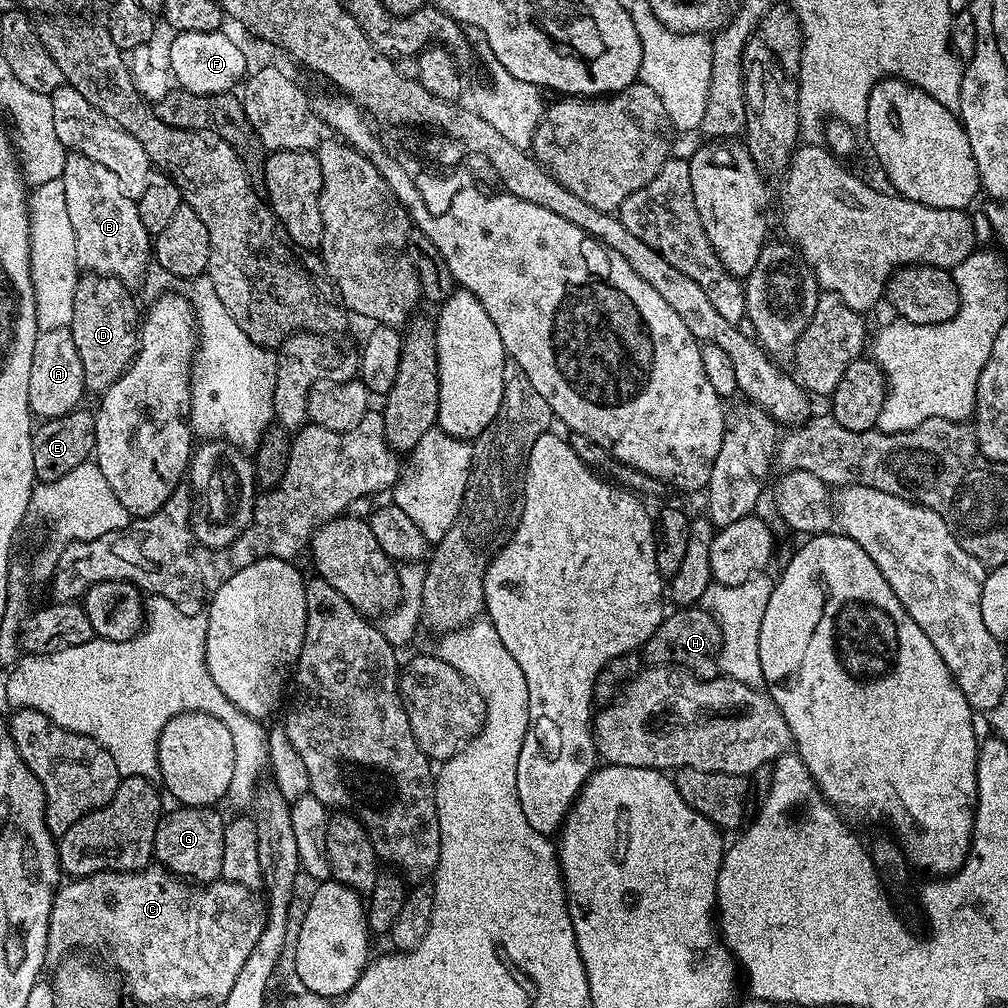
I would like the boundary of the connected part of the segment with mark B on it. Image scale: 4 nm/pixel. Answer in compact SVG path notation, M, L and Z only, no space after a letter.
M77 151L65 159L62 179L66 186L66 207L74 226L77 269L97 276L113 276L129 286L139 285L150 267L150 237L146 226L142 226L142 218L138 218L136 201L126 195L122 186L118 186L118 178L114 178L102 162L94 162L94 158L86 158Z

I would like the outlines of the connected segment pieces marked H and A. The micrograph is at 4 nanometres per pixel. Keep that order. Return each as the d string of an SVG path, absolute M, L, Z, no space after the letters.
M703 606L676 608L669 611L664 621L650 634L644 643L642 656L652 666L675 666L699 680L715 680L721 675L720 647L722 646L722 630L718 622Z
M71 327L58 330L46 330L37 335L34 342L34 358L30 358L30 394L28 395L28 409L33 417L41 421L53 420L59 416L65 416L67 412L77 411L80 399L86 396L84 386L84 371L82 370L82 358L78 358L78 346L74 346Z

